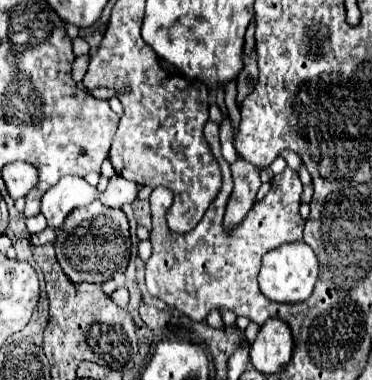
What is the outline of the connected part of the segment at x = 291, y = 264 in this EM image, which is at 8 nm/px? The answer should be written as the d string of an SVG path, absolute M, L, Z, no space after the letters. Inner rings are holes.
M304 241L286 243L262 257L262 269L258 275L260 291L278 303L302 303L312 295L314 283L318 279L318 259L314 251Z

